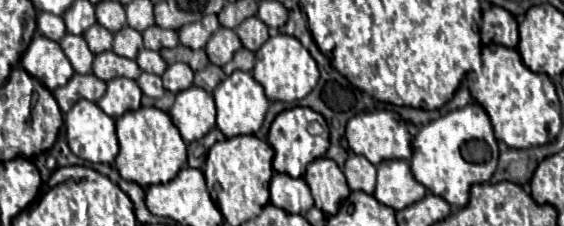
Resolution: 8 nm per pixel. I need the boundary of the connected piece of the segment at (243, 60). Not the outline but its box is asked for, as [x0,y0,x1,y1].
[223,48,254,76]

